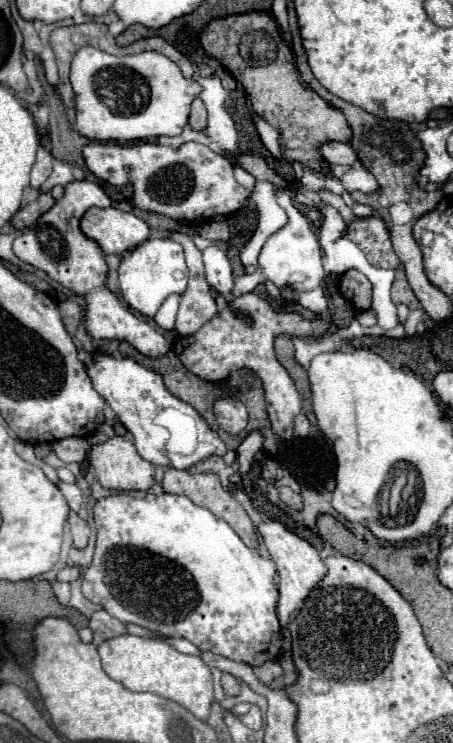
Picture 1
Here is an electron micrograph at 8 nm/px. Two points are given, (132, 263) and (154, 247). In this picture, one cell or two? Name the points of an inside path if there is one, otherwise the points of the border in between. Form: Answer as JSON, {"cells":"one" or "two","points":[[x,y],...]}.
{"cells":"one","points":[[143,255]]}

